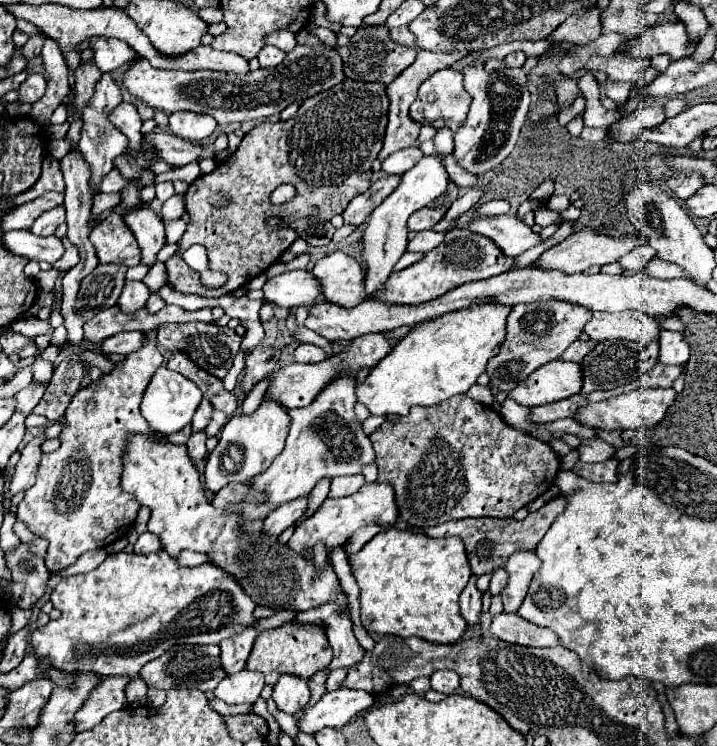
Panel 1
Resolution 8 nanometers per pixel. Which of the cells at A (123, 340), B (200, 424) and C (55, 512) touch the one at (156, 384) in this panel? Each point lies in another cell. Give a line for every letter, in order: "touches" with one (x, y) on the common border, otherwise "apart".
A: apart
B: touches (196, 410)
C: touches (141, 401)

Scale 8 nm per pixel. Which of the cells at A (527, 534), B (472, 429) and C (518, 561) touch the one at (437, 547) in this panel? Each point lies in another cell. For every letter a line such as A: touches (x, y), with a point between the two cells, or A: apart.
A: touches (457, 538)
B: touches (412, 528)
C: apart

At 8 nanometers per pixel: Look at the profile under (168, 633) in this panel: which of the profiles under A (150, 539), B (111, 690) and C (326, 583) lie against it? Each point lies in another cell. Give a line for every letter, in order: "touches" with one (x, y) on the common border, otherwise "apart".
A: touches (148, 553)
B: touches (118, 674)
C: touches (237, 581)

